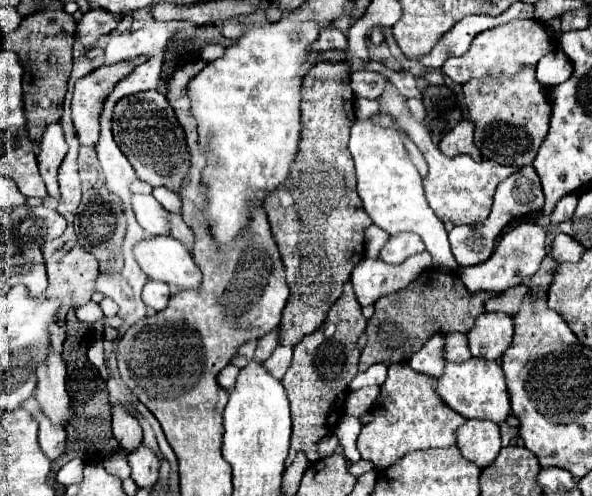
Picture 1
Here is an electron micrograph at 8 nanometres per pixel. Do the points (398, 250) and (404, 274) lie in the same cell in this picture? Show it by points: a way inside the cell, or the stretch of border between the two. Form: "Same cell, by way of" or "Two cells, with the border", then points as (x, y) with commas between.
Two cells, with the border (378, 258), (381, 259), (383, 262), (387, 262), (387, 264), (399, 265), (402, 264), (407, 258), (410, 258), (415, 254), (420, 254), (426, 251)

